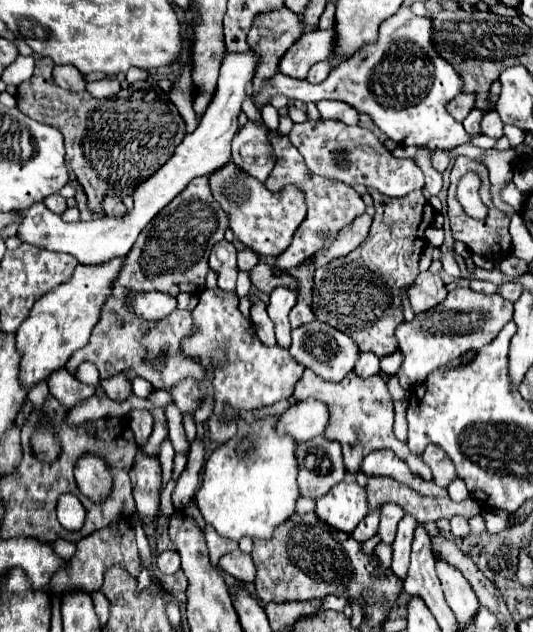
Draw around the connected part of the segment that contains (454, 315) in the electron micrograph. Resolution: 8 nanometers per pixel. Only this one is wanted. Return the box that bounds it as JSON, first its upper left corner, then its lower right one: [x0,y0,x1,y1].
[397,288,513,390]

